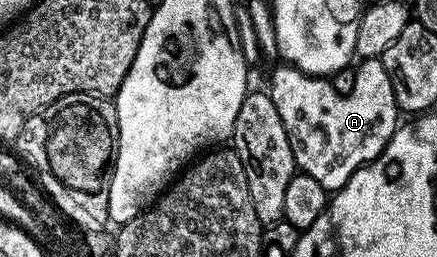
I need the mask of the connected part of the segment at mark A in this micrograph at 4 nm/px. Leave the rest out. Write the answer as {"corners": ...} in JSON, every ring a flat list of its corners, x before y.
{"corners":[[383,58,366,59,359,65,361,67,355,68,354,93,349,95,339,95,327,78,307,75,297,67,287,65,273,69,272,84,266,87,274,101,274,109,278,109,278,117,282,117,282,125,286,125,286,137,290,141,297,168,303,174,314,177,314,181,330,193,341,191,356,170,378,158,398,126,394,85,390,85,390,73,386,73]]}

